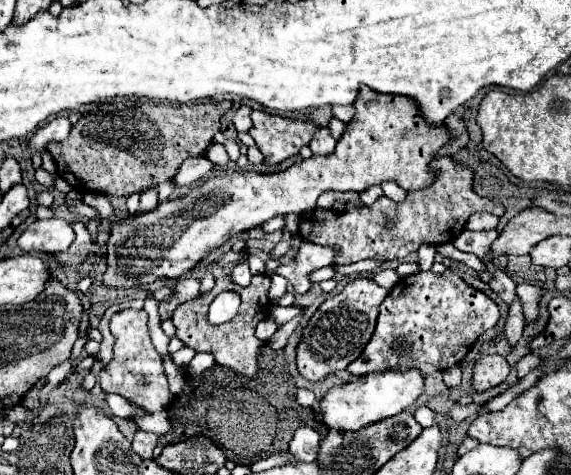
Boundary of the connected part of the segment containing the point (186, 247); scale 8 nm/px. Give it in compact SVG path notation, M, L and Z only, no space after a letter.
M366 85L360 87L354 107L356 107L356 113L350 125L346 125L346 131L342 139L336 143L336 149L332 155L324 155L324 157L314 155L280 173L260 175L260 173L250 173L250 171L234 171L222 177L208 177L202 185L194 187L186 195L172 199L172 201L162 201L152 211L128 215L128 217L116 215L110 221L110 237L106 243L108 269L102 277L102 285L108 291L114 291L114 289L128 289L128 287L146 287L148 283L164 281L164 279L176 281L186 271L194 269L194 265L204 261L210 251L224 245L230 237L242 231L260 227L262 223L266 223L268 219L276 215L286 215L286 213L300 215L302 211L316 209L316 199L324 191L358 191L360 193L384 181L396 181L404 191L416 191L416 189L424 189L426 185L434 181L434 175L430 173L428 163L434 159L436 151L444 143L448 143L448 129L444 125L426 127L426 123L422 123L422 117L418 115L418 107L414 107L410 99L402 95L376 93Z

